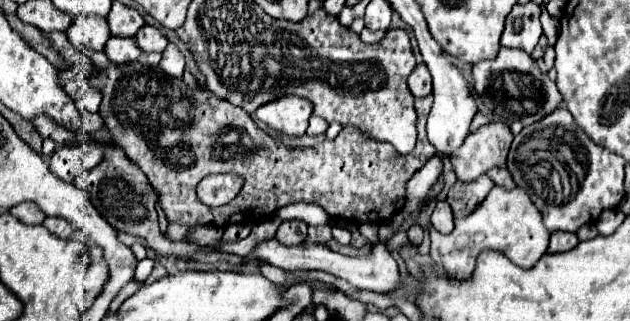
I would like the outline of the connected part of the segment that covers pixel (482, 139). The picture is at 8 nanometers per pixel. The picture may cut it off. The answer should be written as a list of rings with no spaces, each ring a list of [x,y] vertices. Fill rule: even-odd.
[[[487,123],[479,127],[475,133],[469,133],[463,147],[451,155],[451,163],[457,173],[457,179],[469,183],[481,177],[483,173],[487,173],[491,167],[505,167],[511,141],[513,141],[513,133],[507,123]]]

